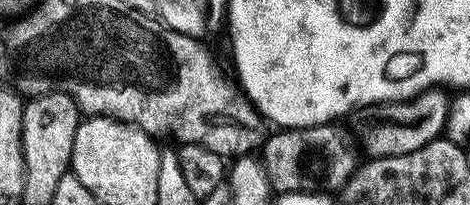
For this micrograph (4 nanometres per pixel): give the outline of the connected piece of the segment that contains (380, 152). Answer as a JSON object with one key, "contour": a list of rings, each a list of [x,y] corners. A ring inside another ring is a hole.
{"contour":[[[434,87],[425,89],[407,101],[390,101],[360,110],[357,133],[361,136],[362,147],[369,152],[368,156],[376,159],[407,155],[438,140],[445,133],[445,125],[449,122],[451,97],[445,93],[448,92],[444,88]]]}

